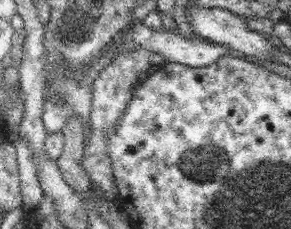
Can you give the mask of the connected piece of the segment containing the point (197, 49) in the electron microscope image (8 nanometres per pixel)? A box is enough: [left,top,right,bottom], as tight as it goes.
[120,25,232,67]

